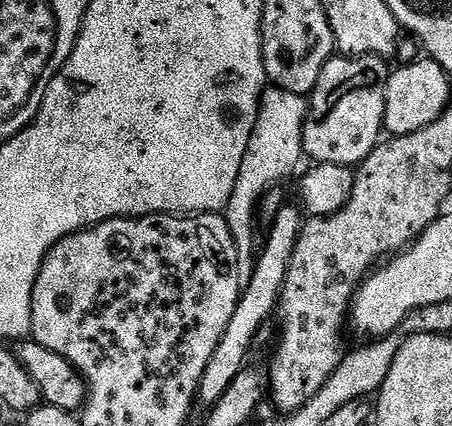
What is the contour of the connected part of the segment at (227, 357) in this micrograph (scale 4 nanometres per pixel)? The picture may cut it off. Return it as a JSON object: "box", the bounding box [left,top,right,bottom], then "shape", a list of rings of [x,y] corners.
{"box":[198,205,305,409],"shape":[[[284,205],[279,212],[269,220],[271,227],[267,231],[267,240],[262,240],[257,251],[253,277],[242,284],[237,309],[233,309],[233,317],[229,317],[229,325],[221,337],[221,345],[213,349],[213,357],[209,357],[209,365],[205,365],[205,373],[201,377],[198,406],[210,409],[215,406],[221,397],[225,397],[225,389],[233,385],[235,378],[248,366],[247,358],[251,355],[251,346],[255,337],[266,323],[267,318],[272,318],[279,304],[279,295],[283,292],[285,277],[289,273],[289,261],[293,261],[293,249],[297,249],[297,237],[301,237],[301,229],[305,222],[305,215],[298,206]]]}

